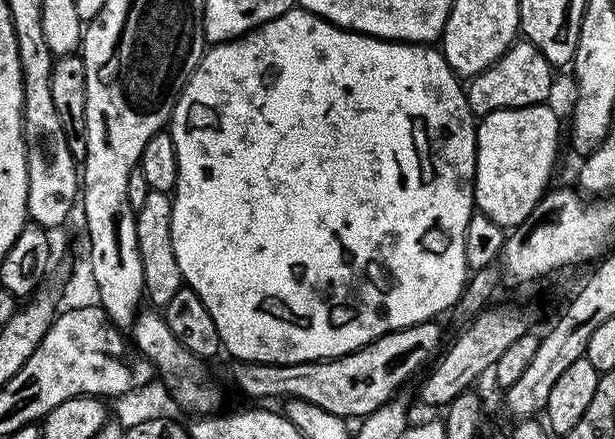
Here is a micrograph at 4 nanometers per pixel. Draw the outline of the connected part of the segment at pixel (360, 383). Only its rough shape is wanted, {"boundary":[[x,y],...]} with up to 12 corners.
{"boundary":[[436,320],[320,362],[233,361],[252,398],[362,420],[441,349]]}

